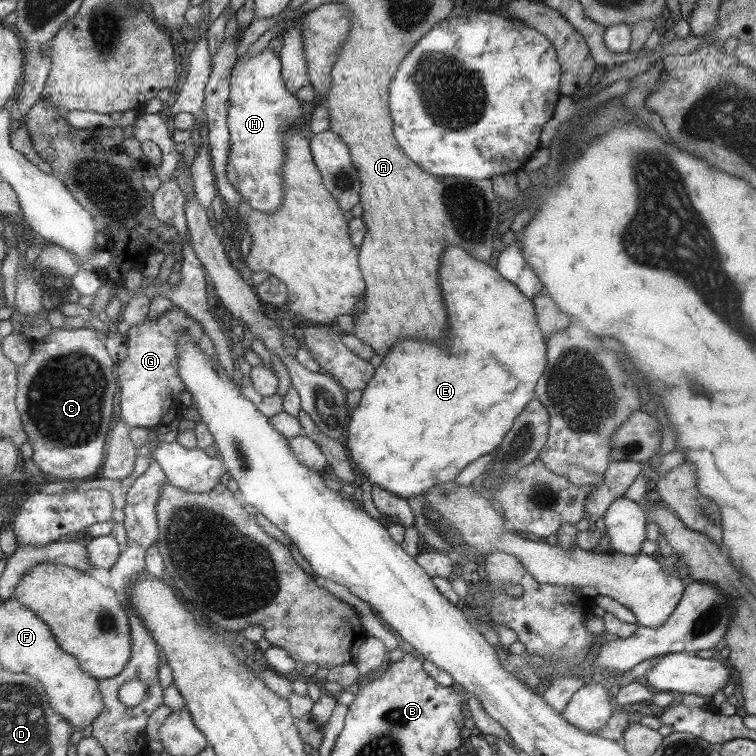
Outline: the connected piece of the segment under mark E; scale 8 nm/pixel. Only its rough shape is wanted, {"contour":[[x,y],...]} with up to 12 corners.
{"contour":[[441,252],[445,344],[401,339],[349,411],[407,500],[504,440],[547,342],[532,302]]}

